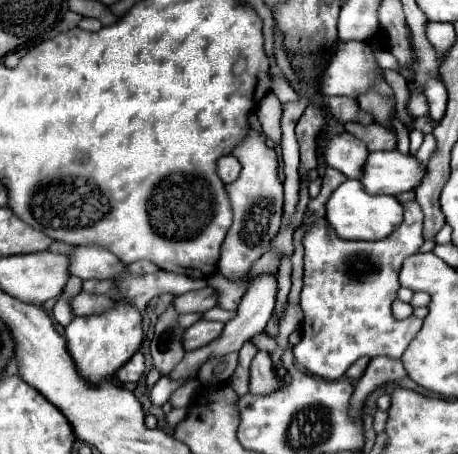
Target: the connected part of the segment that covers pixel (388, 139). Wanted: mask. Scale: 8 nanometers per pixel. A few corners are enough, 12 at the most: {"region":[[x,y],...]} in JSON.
{"region":[[375,122],[348,123],[346,131],[370,151],[396,147],[396,135]]}

